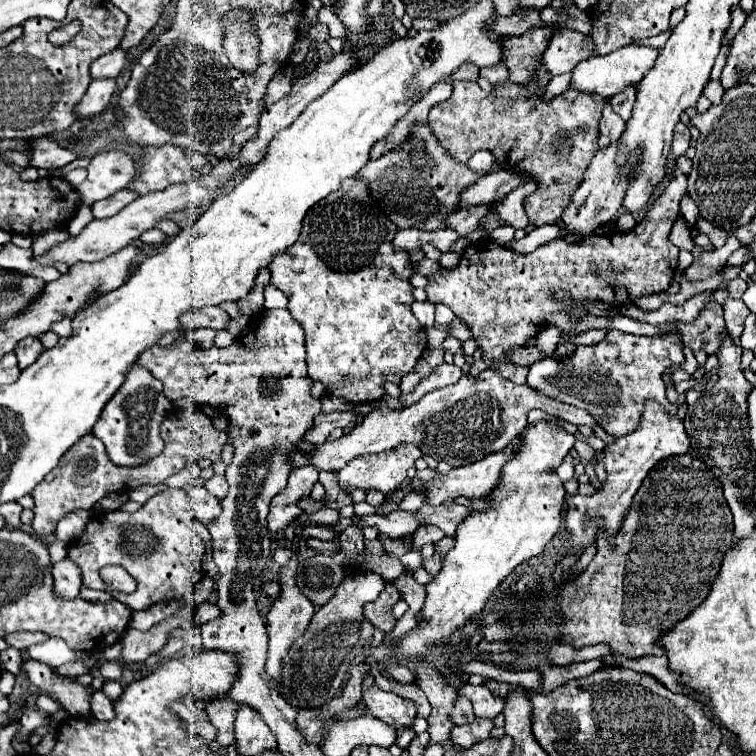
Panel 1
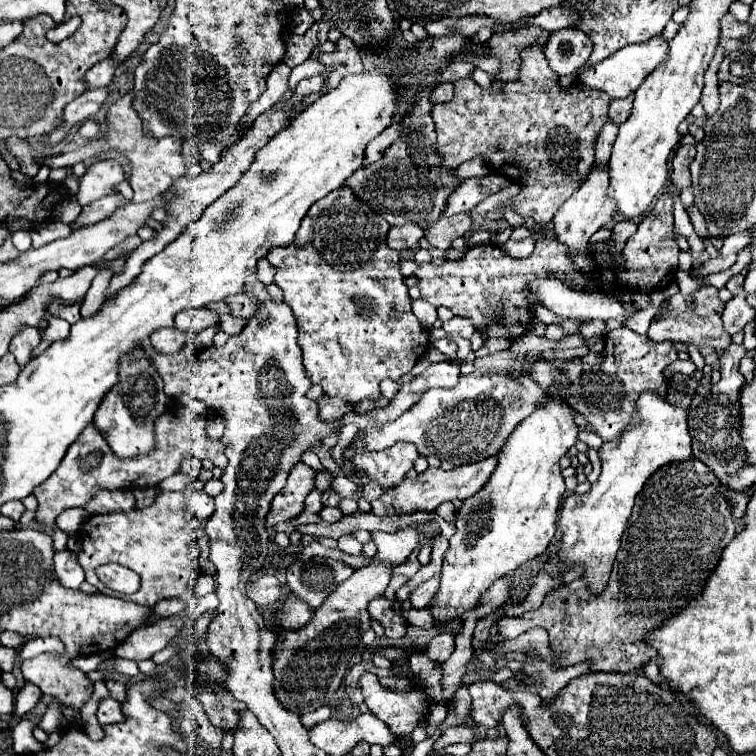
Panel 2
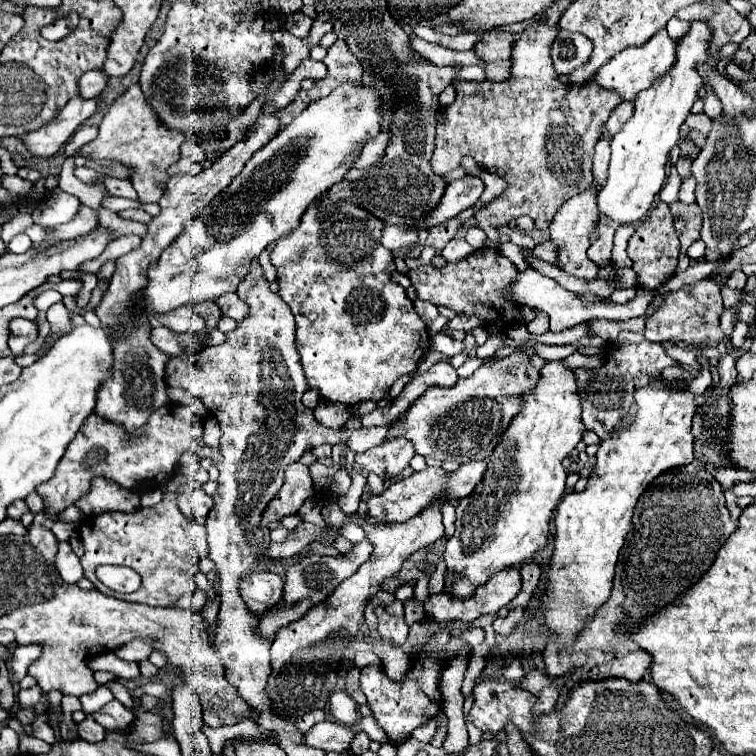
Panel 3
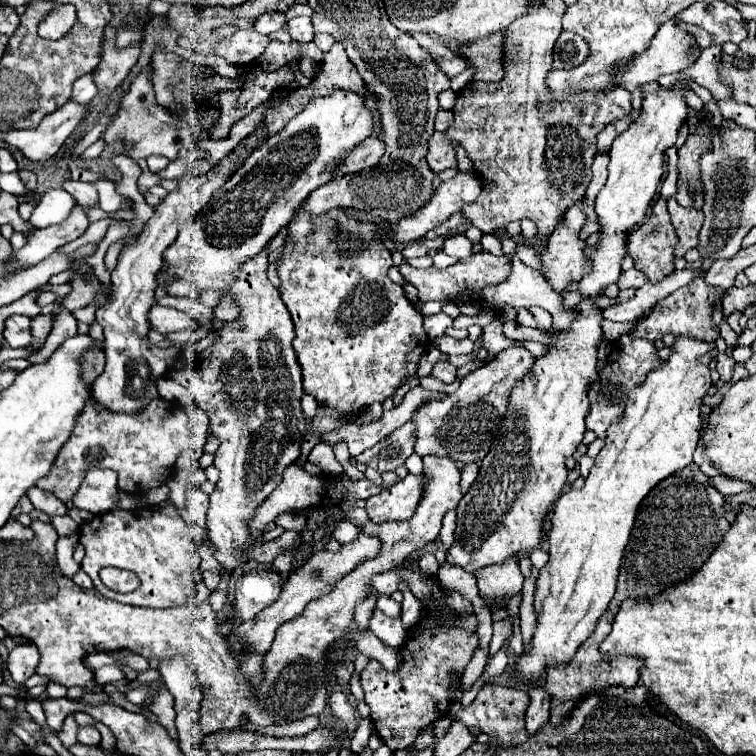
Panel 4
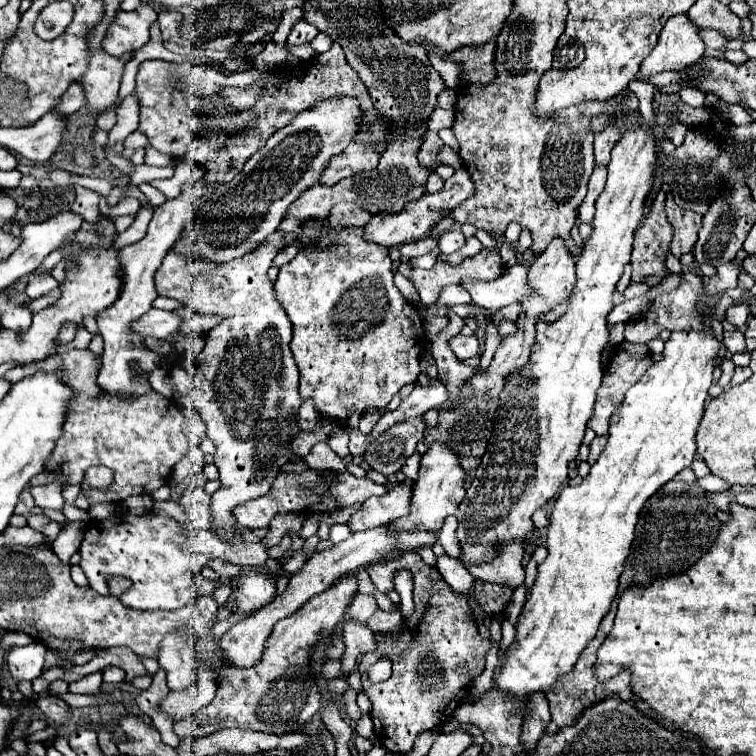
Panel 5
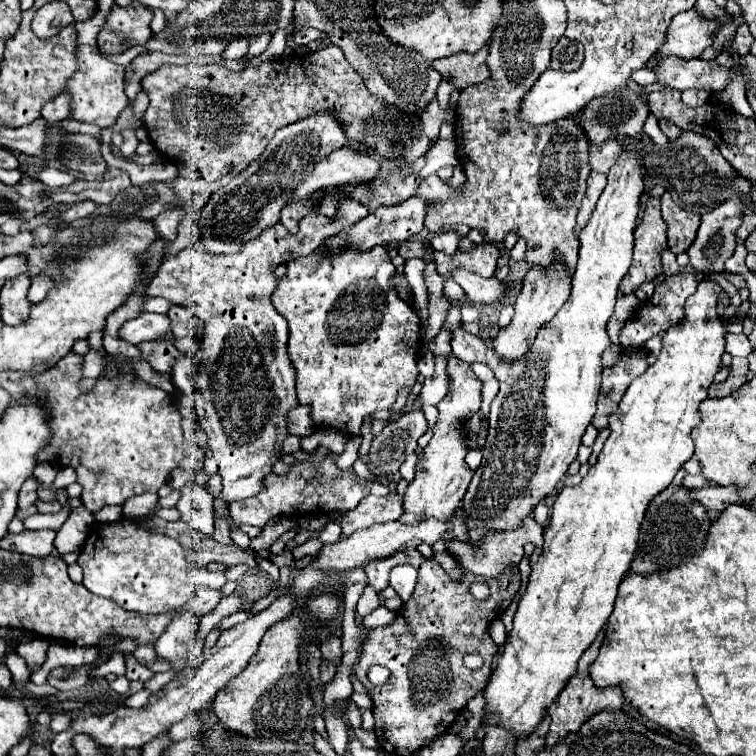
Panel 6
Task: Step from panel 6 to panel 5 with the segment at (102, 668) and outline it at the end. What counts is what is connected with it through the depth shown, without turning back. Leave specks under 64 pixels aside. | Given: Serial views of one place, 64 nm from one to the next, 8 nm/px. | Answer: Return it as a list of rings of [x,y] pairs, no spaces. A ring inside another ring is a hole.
[[[102,671],[88,674],[76,682],[69,685],[69,692],[73,694],[92,695],[100,692],[100,687],[103,683]]]

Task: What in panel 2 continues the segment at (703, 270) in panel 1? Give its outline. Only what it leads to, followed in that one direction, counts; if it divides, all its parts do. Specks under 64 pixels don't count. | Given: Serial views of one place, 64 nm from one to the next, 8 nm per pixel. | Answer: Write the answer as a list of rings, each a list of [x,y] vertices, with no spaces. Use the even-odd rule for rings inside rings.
[[[746,230],[746,232],[740,232],[740,234],[734,234],[734,236],[728,236],[724,240],[724,246],[720,250],[720,254],[728,254],[728,252],[740,252],[744,250],[748,244],[752,242],[752,230]]]

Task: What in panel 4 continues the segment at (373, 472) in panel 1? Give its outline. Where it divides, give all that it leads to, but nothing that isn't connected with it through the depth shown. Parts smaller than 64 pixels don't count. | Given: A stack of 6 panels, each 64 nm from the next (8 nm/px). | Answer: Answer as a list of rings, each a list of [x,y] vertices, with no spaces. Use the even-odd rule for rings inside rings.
[[[408,422],[390,432],[380,444],[374,444],[370,450],[364,450],[360,456],[356,456],[356,462],[376,468],[378,472],[392,472],[402,466],[410,454],[414,454],[414,442],[416,424]]]

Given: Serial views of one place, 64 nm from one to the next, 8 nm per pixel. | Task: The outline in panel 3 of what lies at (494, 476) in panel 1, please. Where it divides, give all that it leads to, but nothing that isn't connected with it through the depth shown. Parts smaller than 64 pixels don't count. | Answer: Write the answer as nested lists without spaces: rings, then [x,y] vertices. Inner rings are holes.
[[[468,462],[462,464],[456,472],[446,472],[442,468],[426,468],[422,472],[414,472],[410,478],[400,478],[398,482],[390,484],[382,494],[368,498],[368,514],[378,522],[406,522],[408,518],[416,516],[424,510],[434,498],[448,498],[458,500],[462,496],[468,496],[468,492],[474,490],[474,486],[480,482],[484,474],[486,464],[484,462]]]

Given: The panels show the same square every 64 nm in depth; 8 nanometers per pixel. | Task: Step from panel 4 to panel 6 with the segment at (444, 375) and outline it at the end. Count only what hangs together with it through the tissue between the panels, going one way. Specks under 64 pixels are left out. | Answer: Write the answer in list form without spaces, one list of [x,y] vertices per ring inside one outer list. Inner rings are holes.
[[[458,305],[448,311],[445,323],[438,334],[430,344],[428,350],[434,356],[447,357],[447,372],[450,374],[450,388],[447,396],[437,404],[439,412],[438,420],[433,428],[433,437],[422,450],[418,464],[416,464],[416,478],[408,484],[406,494],[404,494],[404,514],[400,518],[402,524],[418,524],[426,516],[432,516],[436,520],[448,520],[458,504],[462,502],[466,488],[472,480],[472,470],[464,462],[464,456],[468,454],[468,432],[464,424],[468,422],[468,416],[472,412],[478,412],[482,401],[482,382],[476,378],[472,372],[470,364],[458,360],[452,354],[450,332],[461,326],[461,312]]]

